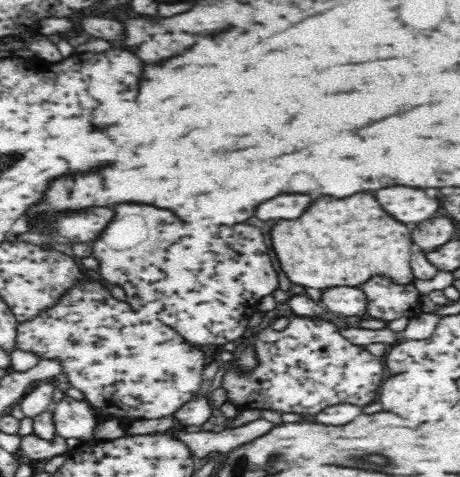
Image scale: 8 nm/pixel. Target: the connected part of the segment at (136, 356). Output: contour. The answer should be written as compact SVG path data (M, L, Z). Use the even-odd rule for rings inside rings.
M82 276L78 279L68 290L63 291L61 295L56 299L54 304L46 307L44 310L38 311L32 318L17 321L16 336L14 337L14 346L16 350L22 351L34 355L36 359L40 361L56 361L60 365L60 369L64 372L64 376L68 378L70 387L82 392L85 396L85 400L94 407L94 409L100 413L101 418L118 418L122 424L130 424L134 420L150 420L160 419L171 416L174 412L180 410L181 406L184 406L186 402L194 401L194 398L200 396L202 390L202 370L207 365L207 357L205 353L181 335L178 334L172 327L166 325L166 323L158 320L158 318L150 318L144 311L136 310L126 300L116 300L110 293L108 284L100 282L98 278L92 278L92 276Z

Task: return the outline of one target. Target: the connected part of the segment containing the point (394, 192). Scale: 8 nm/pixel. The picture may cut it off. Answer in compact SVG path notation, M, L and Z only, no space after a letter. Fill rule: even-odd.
M382 188L372 192L378 204L398 222L402 224L420 224L424 220L434 218L438 212L438 202L428 198L424 190L414 190L414 188Z

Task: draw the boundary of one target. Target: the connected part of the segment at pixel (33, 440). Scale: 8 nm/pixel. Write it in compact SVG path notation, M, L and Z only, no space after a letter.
M36 433L21 436L18 453L24 454L28 461L64 457L67 452L66 439L58 434L53 439L42 438Z

